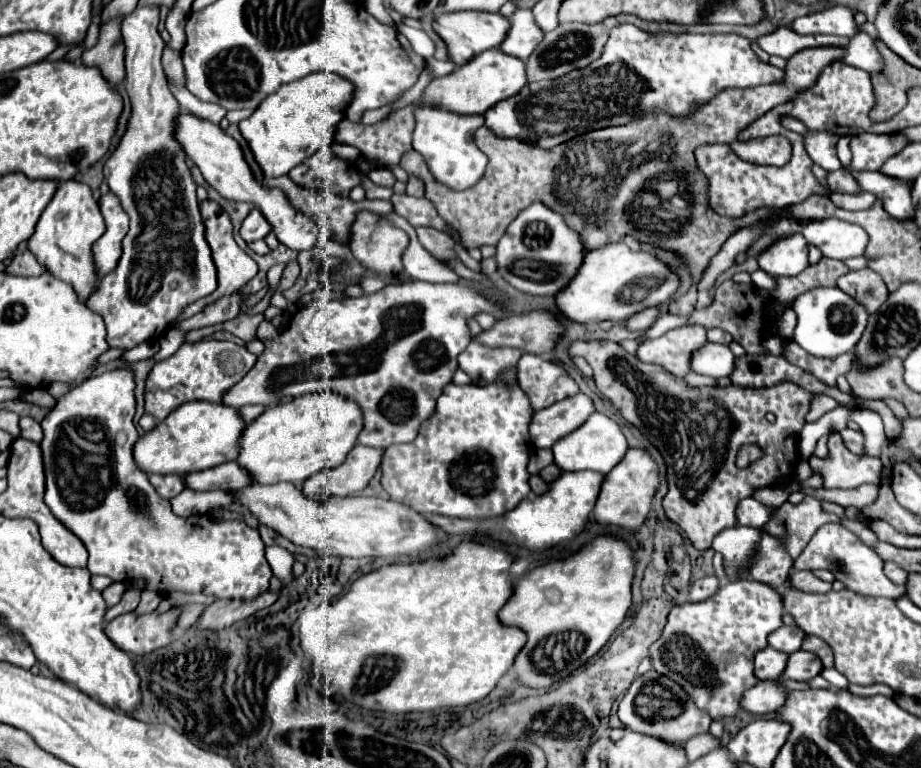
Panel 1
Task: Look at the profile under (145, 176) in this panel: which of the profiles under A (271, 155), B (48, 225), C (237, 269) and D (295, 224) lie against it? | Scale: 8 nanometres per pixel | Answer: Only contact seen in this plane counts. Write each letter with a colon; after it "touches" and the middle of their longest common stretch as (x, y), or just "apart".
A: apart
B: touches (93, 291)
C: touches (212, 261)
D: touches (177, 139)

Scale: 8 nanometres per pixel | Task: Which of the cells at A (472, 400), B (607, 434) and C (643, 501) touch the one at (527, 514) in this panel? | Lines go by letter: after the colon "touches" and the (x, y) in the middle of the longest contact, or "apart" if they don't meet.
A: touches (476, 519)
B: touches (584, 469)
C: touches (598, 496)

